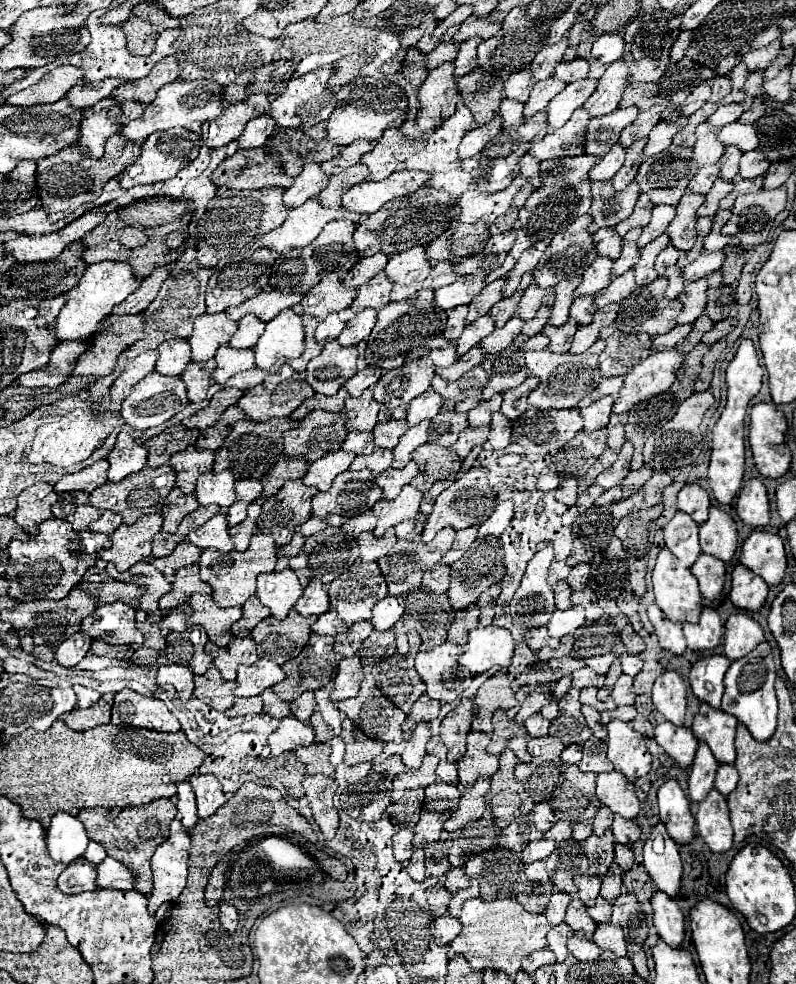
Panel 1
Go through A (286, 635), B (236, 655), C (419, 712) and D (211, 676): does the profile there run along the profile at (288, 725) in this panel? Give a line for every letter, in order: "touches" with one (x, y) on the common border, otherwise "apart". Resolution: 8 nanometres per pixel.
A: apart
B: apart
C: apart
D: apart

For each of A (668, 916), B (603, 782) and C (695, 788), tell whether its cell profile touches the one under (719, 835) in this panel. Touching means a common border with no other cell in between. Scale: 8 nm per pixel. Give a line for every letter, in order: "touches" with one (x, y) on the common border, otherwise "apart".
A: apart
B: apart
C: touches (705, 798)

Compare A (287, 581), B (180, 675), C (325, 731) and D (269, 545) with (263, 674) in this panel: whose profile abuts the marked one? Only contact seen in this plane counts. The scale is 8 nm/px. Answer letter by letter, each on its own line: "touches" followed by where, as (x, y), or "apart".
A: apart
B: apart
C: apart
D: apart

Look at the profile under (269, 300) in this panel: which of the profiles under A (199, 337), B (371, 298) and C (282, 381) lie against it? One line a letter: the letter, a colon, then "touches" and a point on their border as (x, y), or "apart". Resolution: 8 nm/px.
A: touches (230, 317)
B: apart
C: apart

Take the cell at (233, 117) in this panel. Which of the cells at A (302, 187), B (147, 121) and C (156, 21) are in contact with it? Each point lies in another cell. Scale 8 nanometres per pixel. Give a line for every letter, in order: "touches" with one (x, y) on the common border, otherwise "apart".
A: apart
B: touches (217, 116)
C: apart

